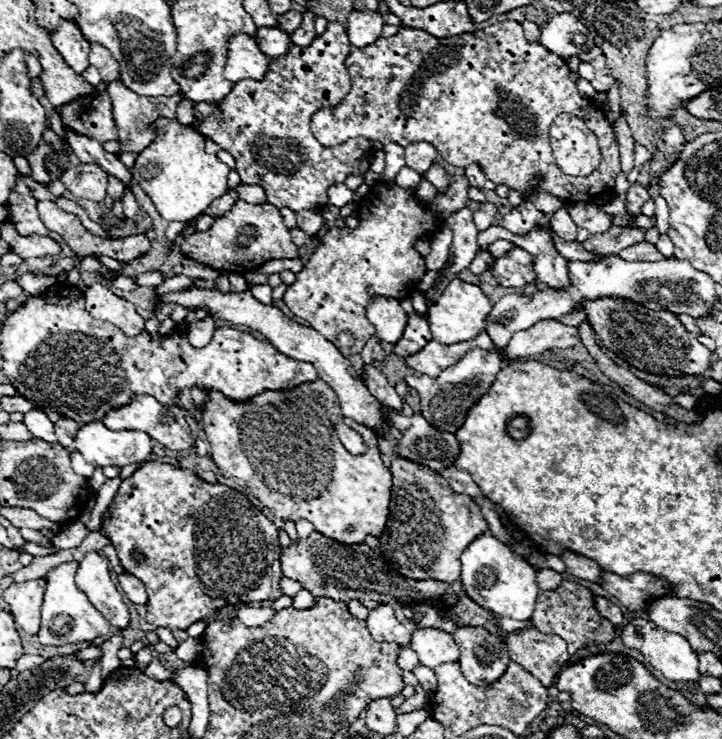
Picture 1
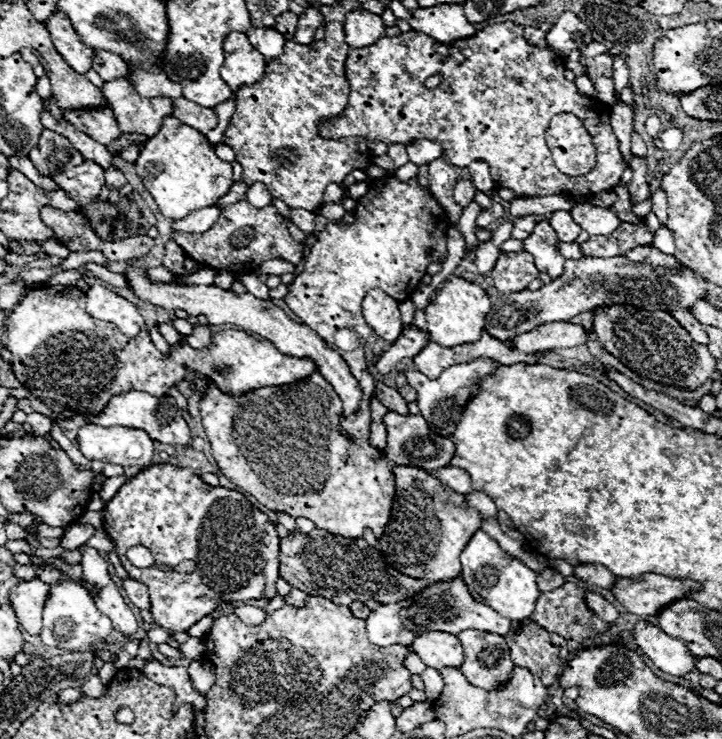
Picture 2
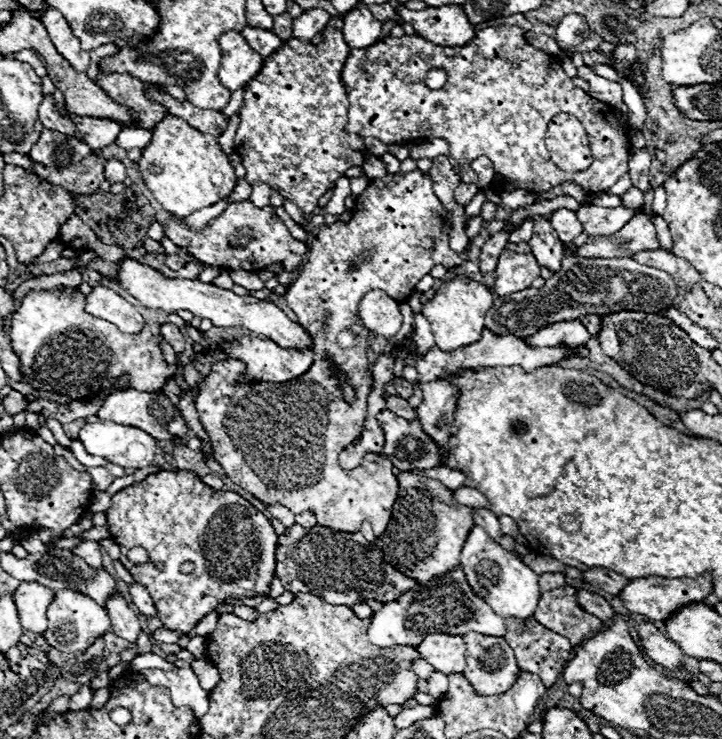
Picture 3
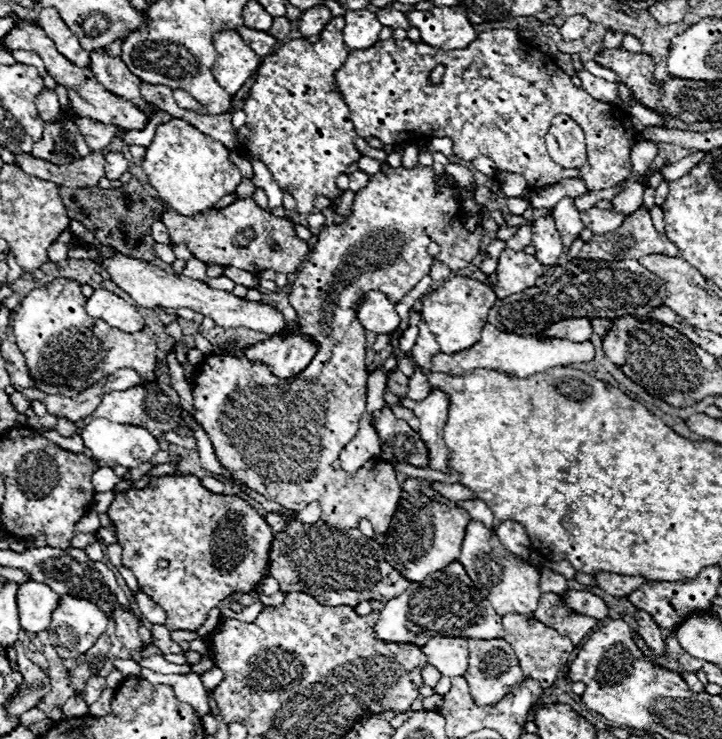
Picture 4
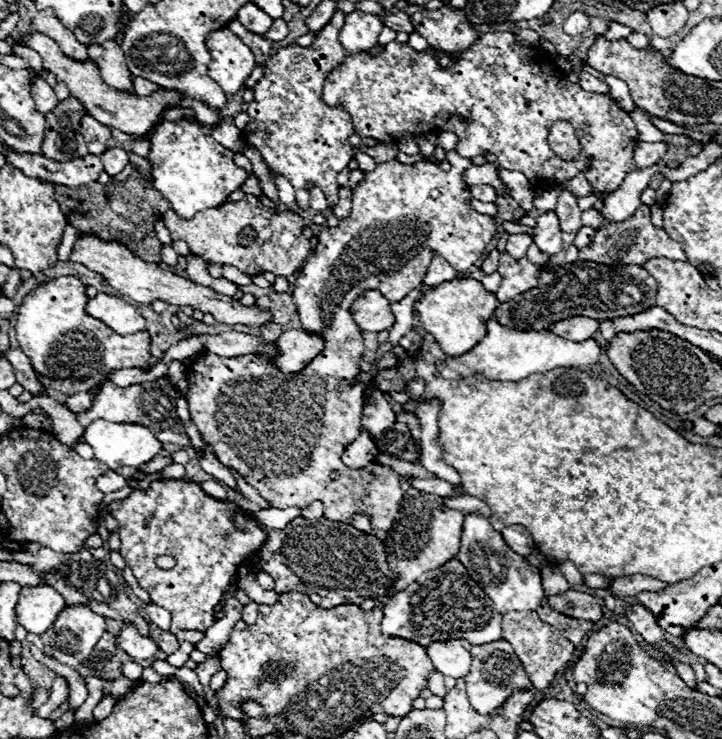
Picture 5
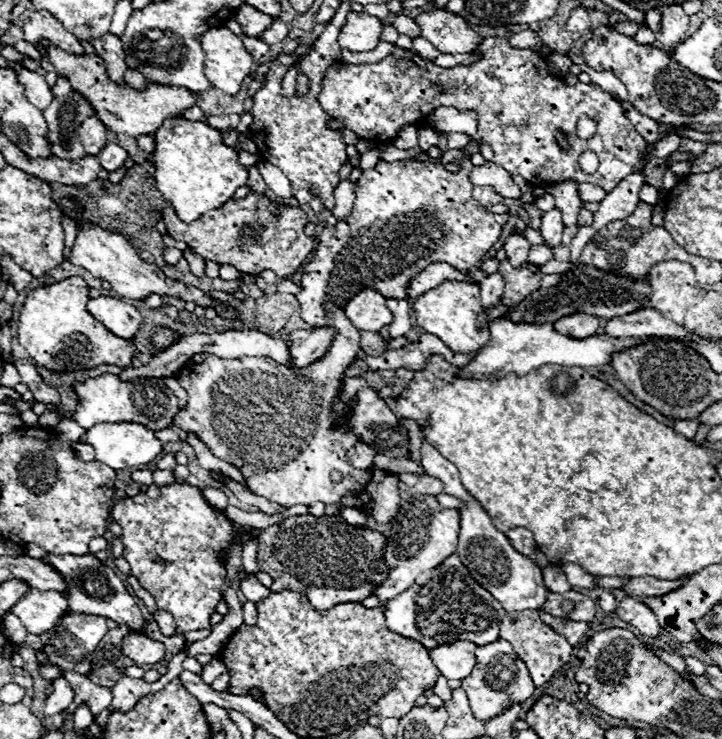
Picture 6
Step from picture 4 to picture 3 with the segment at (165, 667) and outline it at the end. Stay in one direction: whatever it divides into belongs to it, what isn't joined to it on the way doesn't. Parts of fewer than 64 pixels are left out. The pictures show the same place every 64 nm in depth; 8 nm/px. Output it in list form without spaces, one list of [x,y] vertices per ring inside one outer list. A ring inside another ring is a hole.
[[[142,654],[142,656],[136,656],[136,658],[130,662],[130,666],[132,666],[134,670],[144,670],[144,668],[162,668],[162,670],[172,670],[172,668],[174,668],[174,664],[162,660],[162,658],[156,656],[156,654]]]

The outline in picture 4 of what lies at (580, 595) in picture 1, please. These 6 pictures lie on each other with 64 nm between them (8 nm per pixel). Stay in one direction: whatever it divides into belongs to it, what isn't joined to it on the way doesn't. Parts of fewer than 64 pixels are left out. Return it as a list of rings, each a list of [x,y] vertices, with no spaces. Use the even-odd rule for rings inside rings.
[[[542,594],[538,608],[534,610],[534,618],[538,622],[558,630],[558,634],[568,636],[574,646],[578,646],[586,636],[590,636],[598,628],[596,618],[586,618],[576,614],[574,610],[564,606],[564,594]]]

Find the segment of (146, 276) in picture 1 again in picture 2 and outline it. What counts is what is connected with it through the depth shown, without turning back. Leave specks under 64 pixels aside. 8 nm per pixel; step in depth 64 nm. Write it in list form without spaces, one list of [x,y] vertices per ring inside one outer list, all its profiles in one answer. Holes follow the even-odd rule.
[[[163,266],[151,268],[150,271],[147,272],[147,274],[148,278],[152,282],[170,282],[176,277],[175,274],[168,271]]]

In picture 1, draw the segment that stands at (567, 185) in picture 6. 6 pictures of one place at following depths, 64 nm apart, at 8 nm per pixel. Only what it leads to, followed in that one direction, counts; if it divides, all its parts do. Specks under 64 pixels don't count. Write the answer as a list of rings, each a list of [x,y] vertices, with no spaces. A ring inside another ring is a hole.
[[[562,208],[562,210],[556,210],[554,216],[550,218],[550,228],[566,242],[574,242],[576,240],[576,230],[578,226],[574,224],[574,220],[570,218],[570,214]]]

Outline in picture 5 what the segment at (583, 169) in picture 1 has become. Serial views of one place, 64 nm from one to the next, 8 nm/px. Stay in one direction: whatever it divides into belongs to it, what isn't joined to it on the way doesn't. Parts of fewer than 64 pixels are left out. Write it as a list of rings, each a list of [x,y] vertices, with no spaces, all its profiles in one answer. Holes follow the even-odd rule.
[[[566,120],[554,122],[554,126],[550,128],[550,134],[548,134],[548,144],[554,150],[554,154],[564,162],[576,160],[582,152],[578,134]]]

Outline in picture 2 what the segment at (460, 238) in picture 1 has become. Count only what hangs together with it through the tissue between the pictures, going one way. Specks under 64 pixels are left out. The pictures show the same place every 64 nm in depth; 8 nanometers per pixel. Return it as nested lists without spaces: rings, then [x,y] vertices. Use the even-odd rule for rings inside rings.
[[[470,202],[464,210],[462,210],[462,216],[456,224],[456,228],[462,232],[464,236],[464,242],[466,242],[466,252],[472,252],[476,250],[478,246],[478,240],[476,240],[476,216],[480,214],[480,206],[476,202]]]

